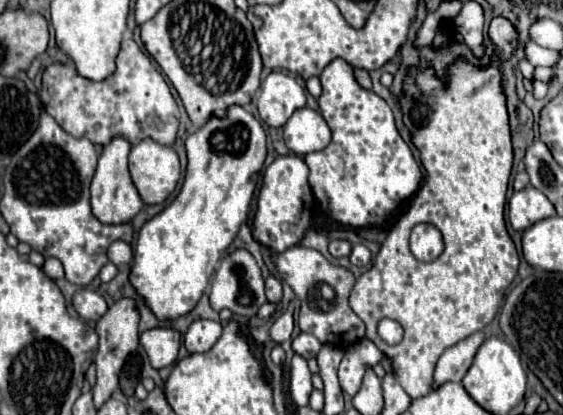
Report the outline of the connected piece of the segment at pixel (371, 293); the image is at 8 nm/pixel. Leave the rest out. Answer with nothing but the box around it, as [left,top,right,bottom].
[349,16,519,398]

